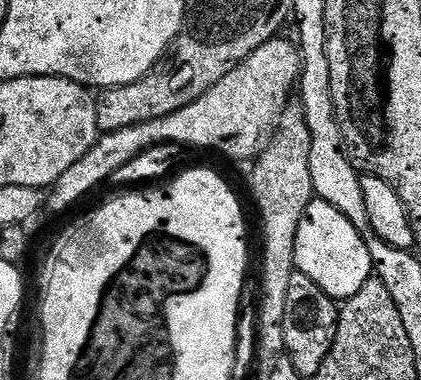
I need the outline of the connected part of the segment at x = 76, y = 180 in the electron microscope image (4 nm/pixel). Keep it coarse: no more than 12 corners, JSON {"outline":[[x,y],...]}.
{"outline":[[270,40],[197,102],[102,133],[51,185],[63,212],[142,152],[174,144],[254,161],[303,56]]}

